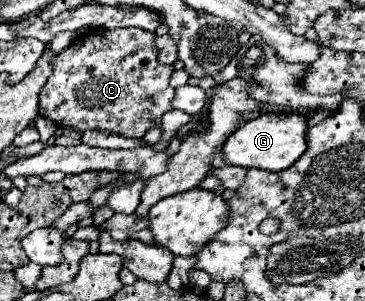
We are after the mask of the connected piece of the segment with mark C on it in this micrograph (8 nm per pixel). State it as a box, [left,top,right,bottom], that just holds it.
[39,28,175,138]

